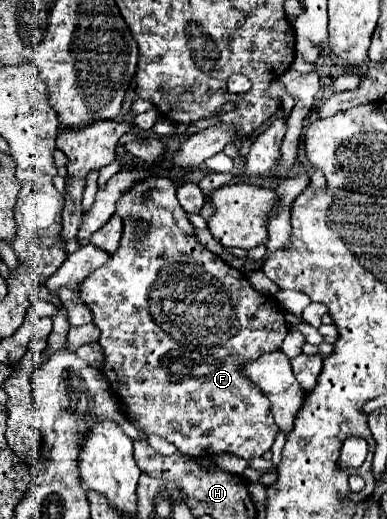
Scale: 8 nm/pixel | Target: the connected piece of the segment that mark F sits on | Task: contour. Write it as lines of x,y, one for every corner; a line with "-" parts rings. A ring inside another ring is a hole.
149,177
143,183
137,183
131,191
127,191
119,201
117,201
117,213
123,217
123,237
119,243
119,249
115,251
115,255
111,255
111,259
99,267
97,271
93,271
85,283
81,283
79,287
79,297
81,301
91,309
93,313
93,323
101,329
101,337
99,337
99,345
103,347
105,353
105,363
103,363
103,373
113,389
113,393
127,405
127,417
131,419
131,423
145,435
159,435
163,439
167,439
169,443
173,443
183,455
191,455
191,457
215,457
219,453
231,453
237,455
245,461
251,461
253,457
261,457
265,451
271,449
273,439
277,435
277,427
275,421
271,417
271,403
269,399
265,399
265,395
261,393
261,389
247,379
243,367
245,363
255,361
259,355
263,353
273,353
279,351
285,335
287,335
287,323
285,323
285,315
283,309
279,309
277,301
255,291
247,277
229,267
225,261
221,261
217,255
213,255
209,249
205,249
203,245
197,243
197,237
193,233
193,225
189,223
189,219
185,217
185,211
181,209
177,197
175,197
177,185
167,179
167,177

